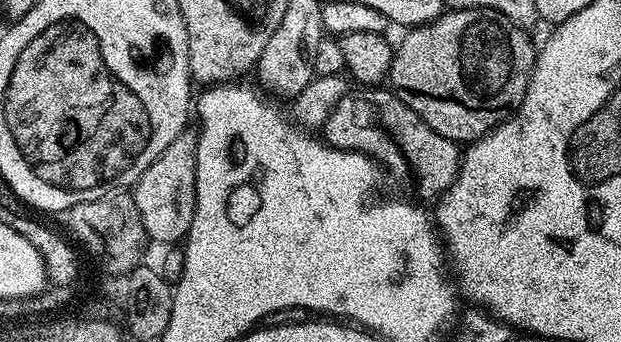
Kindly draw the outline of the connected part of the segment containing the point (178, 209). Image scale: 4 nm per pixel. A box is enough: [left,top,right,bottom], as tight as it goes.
[131,129,197,245]

